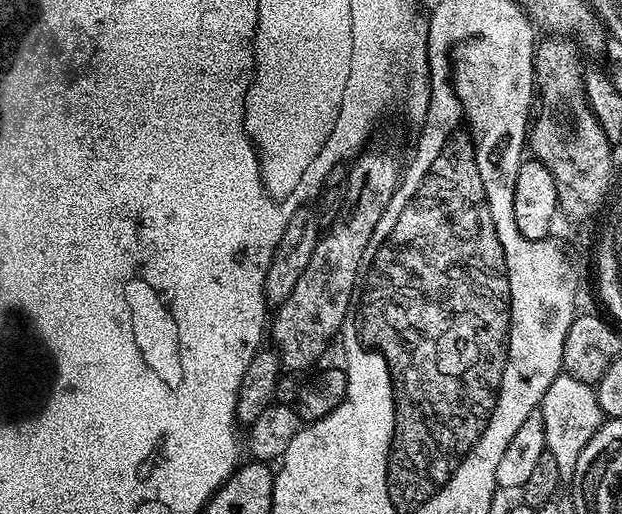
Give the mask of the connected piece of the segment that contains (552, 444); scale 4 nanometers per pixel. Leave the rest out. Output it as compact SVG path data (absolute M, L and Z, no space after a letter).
M562 372L555 378L551 388L547 388L539 412L543 416L545 425L545 448L551 452L551 456L555 456L555 461L559 463L562 479L572 479L579 452L585 447L587 440L595 436L595 432L603 421L596 389Z

